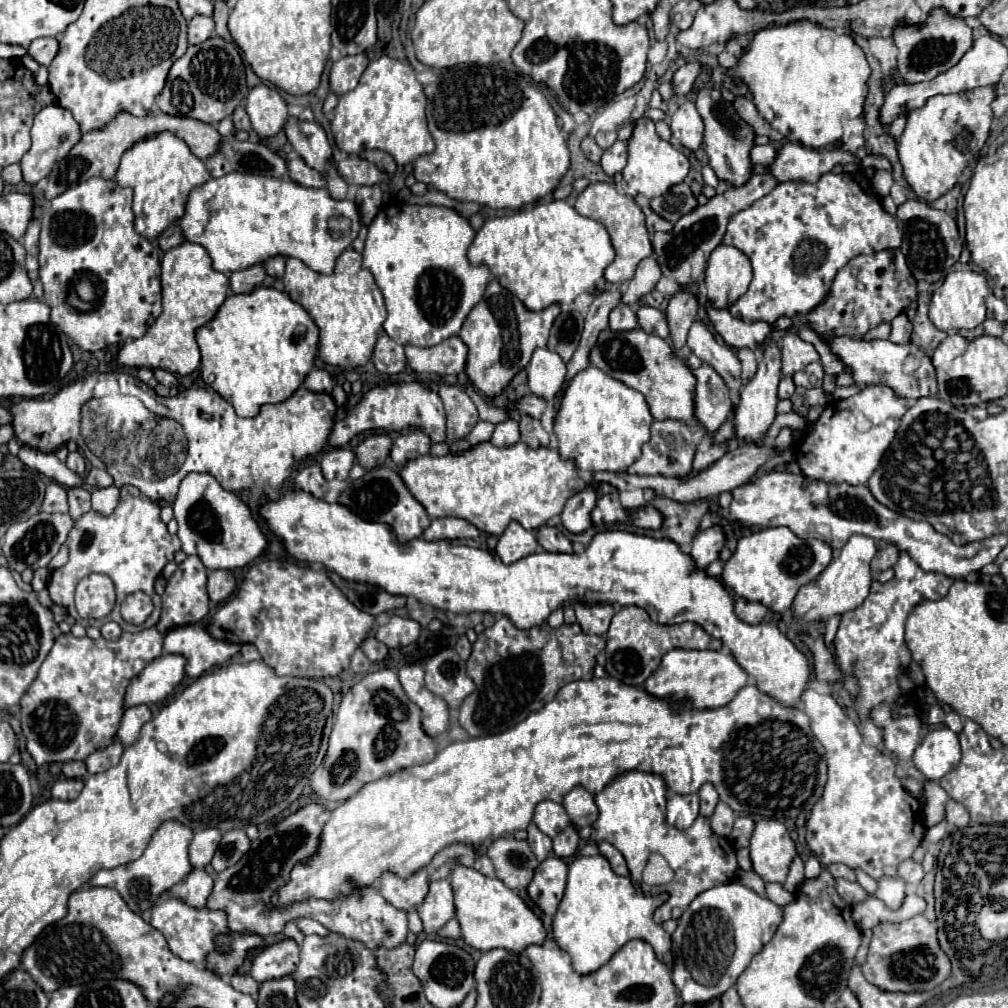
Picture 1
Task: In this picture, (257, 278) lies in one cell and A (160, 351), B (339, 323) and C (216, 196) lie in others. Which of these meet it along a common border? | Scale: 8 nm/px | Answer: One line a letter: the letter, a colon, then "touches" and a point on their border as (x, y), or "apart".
A: touches (229, 284)
B: apart
C: touches (245, 268)

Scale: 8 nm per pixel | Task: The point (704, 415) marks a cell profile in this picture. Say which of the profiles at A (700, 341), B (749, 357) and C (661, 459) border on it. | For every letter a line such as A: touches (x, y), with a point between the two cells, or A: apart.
A: touches (720, 376)
B: apart
C: touches (703, 429)

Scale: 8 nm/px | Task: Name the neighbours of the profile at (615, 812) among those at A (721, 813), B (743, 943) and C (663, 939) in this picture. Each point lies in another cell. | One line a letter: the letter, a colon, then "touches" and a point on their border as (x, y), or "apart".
A: touches (714, 831)
B: touches (702, 892)
C: touches (659, 906)

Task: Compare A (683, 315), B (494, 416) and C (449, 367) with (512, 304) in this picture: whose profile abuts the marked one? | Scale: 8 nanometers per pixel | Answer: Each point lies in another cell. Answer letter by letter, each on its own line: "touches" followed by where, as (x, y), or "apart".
A: apart
B: touches (478, 391)
C: touches (466, 353)

